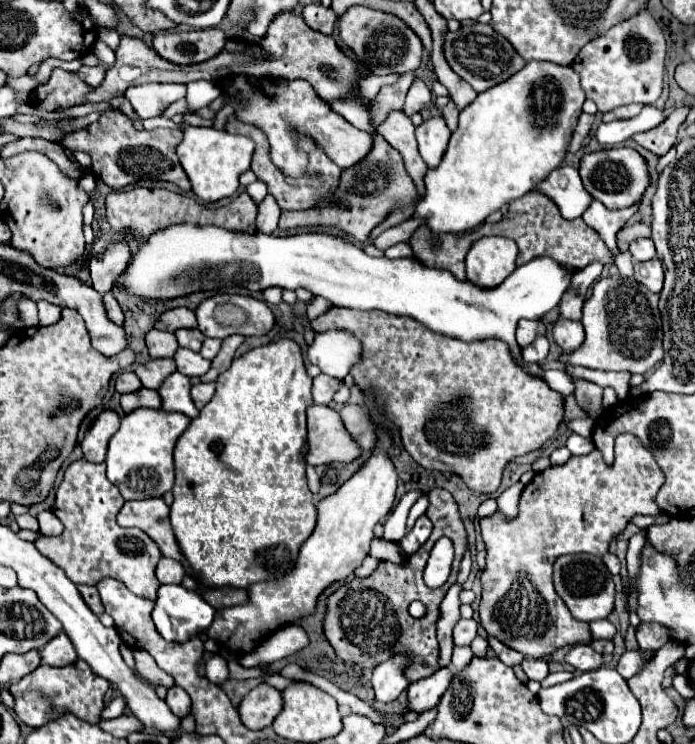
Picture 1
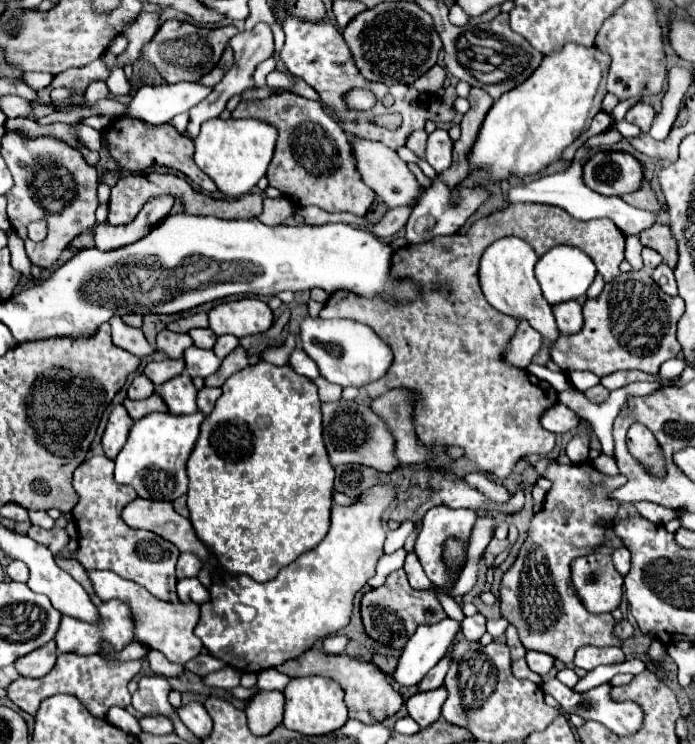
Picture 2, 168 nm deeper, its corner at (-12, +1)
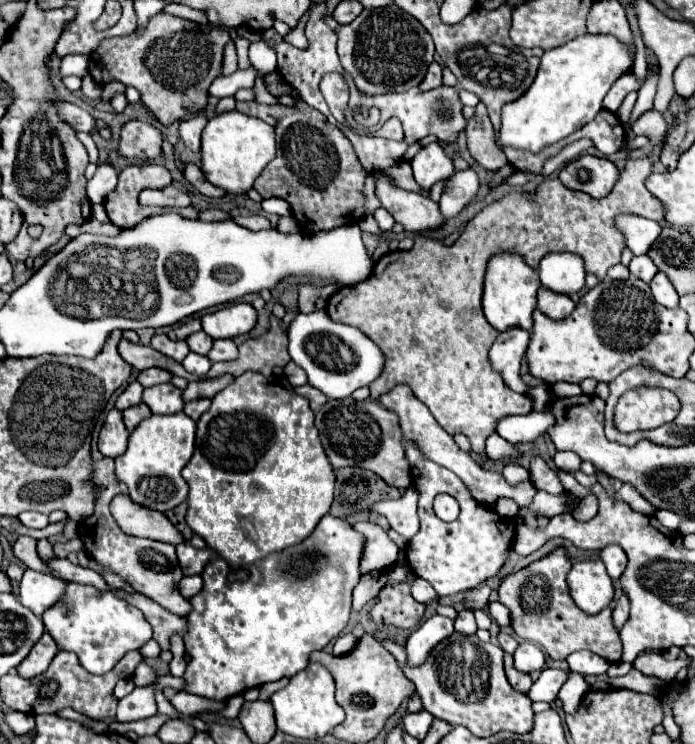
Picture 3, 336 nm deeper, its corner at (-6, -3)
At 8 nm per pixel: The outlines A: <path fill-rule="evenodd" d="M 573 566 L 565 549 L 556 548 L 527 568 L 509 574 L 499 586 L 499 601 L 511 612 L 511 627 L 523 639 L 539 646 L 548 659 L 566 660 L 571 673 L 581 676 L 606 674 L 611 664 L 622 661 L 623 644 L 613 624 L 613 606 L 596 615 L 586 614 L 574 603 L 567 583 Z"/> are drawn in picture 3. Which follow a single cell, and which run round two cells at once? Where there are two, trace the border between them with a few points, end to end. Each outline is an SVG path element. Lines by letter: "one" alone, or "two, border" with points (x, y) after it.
A: two, border (566, 659), (574, 651), (588, 649), (603, 659), (607, 659), (610, 664)

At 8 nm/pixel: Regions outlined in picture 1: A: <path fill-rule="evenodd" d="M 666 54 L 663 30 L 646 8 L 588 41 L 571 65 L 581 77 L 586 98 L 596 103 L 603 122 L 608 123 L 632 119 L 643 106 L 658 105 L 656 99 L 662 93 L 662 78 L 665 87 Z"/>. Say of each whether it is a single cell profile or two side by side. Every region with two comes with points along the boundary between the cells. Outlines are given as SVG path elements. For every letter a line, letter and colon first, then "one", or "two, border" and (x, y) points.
A: two, border (643, 105), (638, 103), (623, 104), (602, 114)

